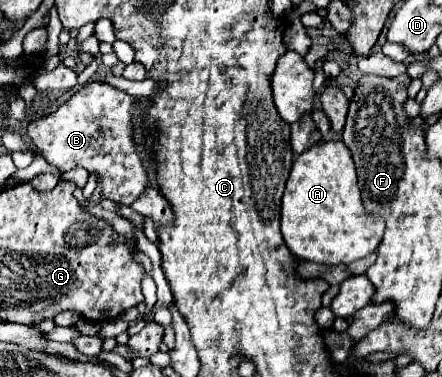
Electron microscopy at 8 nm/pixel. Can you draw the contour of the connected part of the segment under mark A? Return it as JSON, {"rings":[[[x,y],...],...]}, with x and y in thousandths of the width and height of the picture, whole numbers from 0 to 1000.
{"rings":[[[771,371],[708,382],[699,398],[681,403],[663,424],[663,446],[636,525],[636,621],[663,679],[744,706],[794,700],[812,684],[826,684],[857,653],[857,637],[867,631],[867,605],[871,605],[867,584],[853,589],[821,562],[803,435],[794,424],[790,393]]]}

